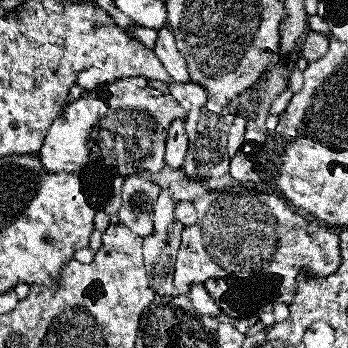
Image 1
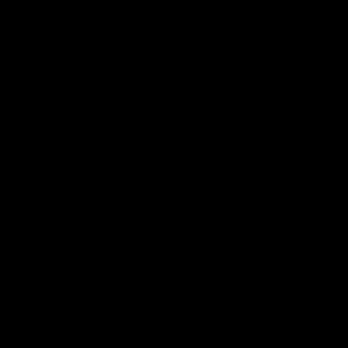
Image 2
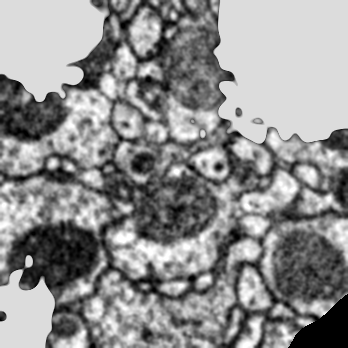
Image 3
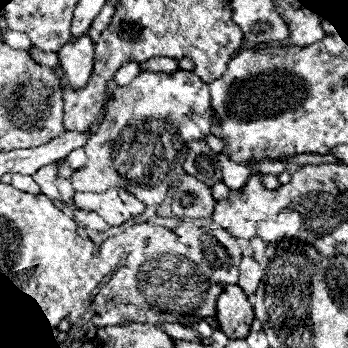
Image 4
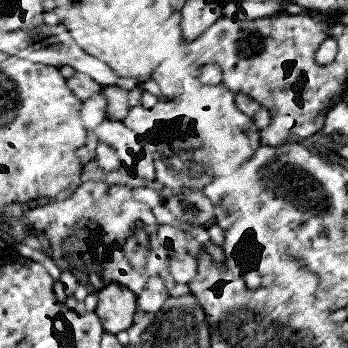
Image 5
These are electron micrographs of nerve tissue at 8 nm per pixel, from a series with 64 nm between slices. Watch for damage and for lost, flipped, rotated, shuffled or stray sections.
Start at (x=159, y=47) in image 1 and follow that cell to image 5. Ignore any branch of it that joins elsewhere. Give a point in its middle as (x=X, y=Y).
(x=200, y=14)

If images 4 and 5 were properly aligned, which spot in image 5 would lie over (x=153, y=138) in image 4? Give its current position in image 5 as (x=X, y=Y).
(x=200, y=152)

